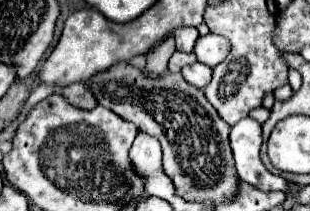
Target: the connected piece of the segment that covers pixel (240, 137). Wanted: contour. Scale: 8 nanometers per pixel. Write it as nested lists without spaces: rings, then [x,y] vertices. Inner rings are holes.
[[[245,117],[237,125],[233,125],[229,133],[229,143],[235,159],[235,169],[241,181],[261,191],[289,191],[291,181],[269,173],[259,159],[261,125],[255,119]]]

